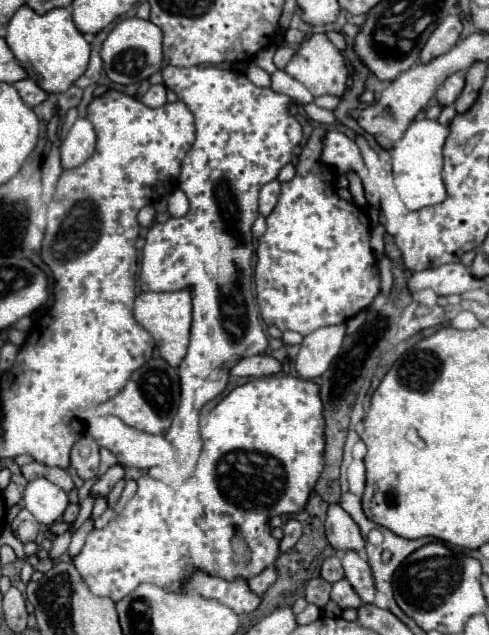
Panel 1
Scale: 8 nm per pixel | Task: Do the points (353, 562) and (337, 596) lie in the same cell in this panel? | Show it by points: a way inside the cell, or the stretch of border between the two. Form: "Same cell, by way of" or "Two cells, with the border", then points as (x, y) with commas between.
Two cells, with the border (345, 577), (348, 579), (348, 582), (350, 582), (352, 588), (354, 588), (354, 590), (358, 593), (358, 596), (360, 596), (363, 602)

